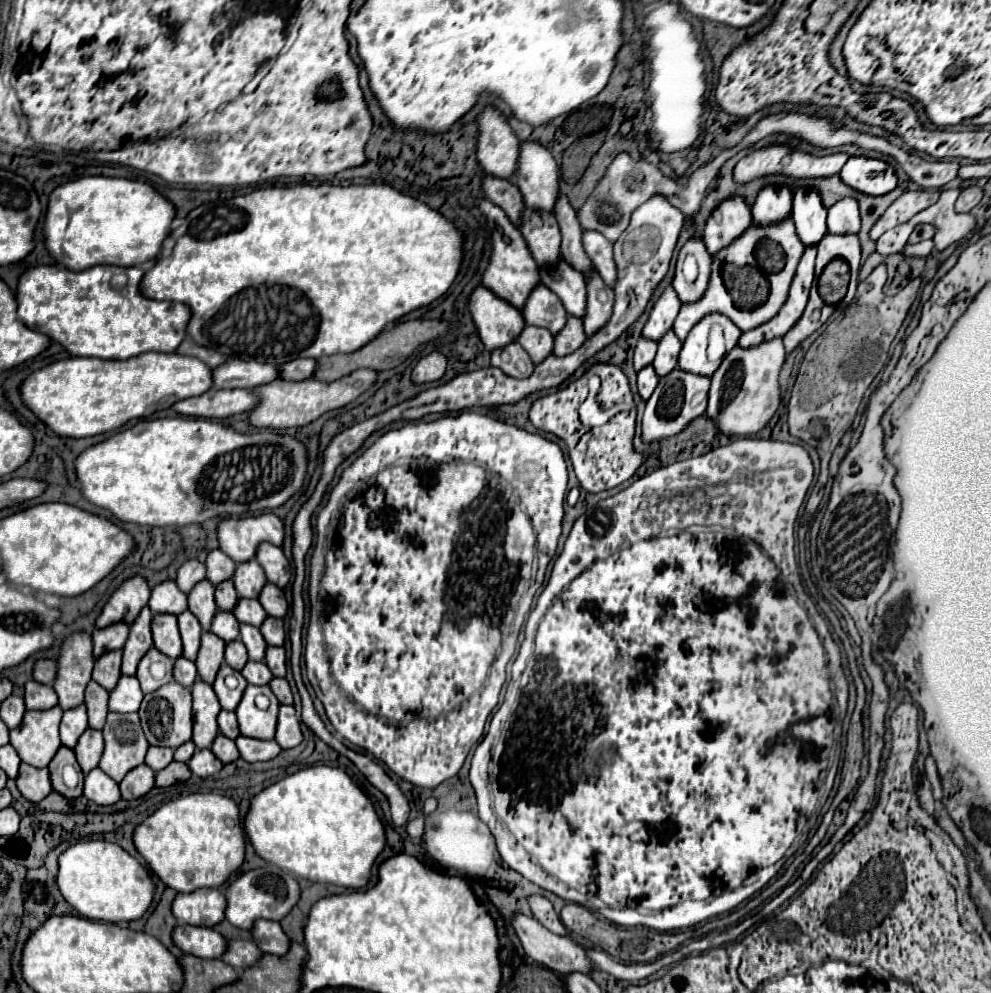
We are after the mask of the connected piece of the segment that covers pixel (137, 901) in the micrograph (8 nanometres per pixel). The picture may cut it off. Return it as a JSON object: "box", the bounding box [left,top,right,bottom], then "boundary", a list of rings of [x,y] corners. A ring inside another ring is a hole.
{"box":[57,841,153,923],"boundary":[[[79,841],[59,855],[57,887],[63,899],[85,919],[119,923],[139,919],[153,901],[153,879],[145,865],[109,841]]]}

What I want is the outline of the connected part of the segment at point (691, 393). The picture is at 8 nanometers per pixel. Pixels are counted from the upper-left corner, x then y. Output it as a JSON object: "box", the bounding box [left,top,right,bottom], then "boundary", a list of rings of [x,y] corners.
{"box":[643,369,709,441],"boundary":[[[673,369],[669,375],[659,377],[657,387],[645,405],[643,439],[657,441],[663,437],[677,435],[693,417],[705,413],[707,391],[709,391],[709,377],[707,375],[695,375],[695,373],[689,373],[683,369]]]}

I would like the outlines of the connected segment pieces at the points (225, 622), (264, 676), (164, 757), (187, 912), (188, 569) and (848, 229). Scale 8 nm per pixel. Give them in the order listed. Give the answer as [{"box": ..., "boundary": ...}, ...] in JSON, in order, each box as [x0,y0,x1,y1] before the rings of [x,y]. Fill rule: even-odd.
[{"box":[211,611,239,643],"boundary":[[[219,611],[213,621],[211,621],[211,633],[215,633],[217,637],[221,637],[225,643],[233,641],[239,637],[239,629],[237,629],[237,619],[229,613],[229,611]]]},{"box":[241,661,273,685],"boundary":[[[247,661],[245,667],[241,669],[241,675],[253,685],[267,685],[269,679],[273,677],[263,661]]]},{"box":[145,745,173,771],"boundary":[[[151,745],[147,749],[147,755],[145,755],[145,763],[155,771],[163,769],[165,765],[169,765],[171,759],[173,759],[173,749],[169,749],[169,747],[153,747]]]},{"box":[171,889,225,927],"boundary":[[[197,889],[191,893],[177,893],[171,911],[179,923],[213,927],[223,921],[225,897],[219,889]]]},{"box":[175,559,205,593],"boundary":[[[191,559],[191,561],[185,561],[185,563],[177,569],[177,579],[175,579],[175,583],[177,583],[177,587],[179,587],[183,593],[189,593],[189,589],[191,589],[197,581],[201,581],[201,579],[205,579],[205,565],[203,565],[201,561]]]},{"box":[827,197,859,233],"boundary":[[[841,197],[827,207],[827,229],[831,233],[857,233],[859,225],[859,207],[853,197]]]}]

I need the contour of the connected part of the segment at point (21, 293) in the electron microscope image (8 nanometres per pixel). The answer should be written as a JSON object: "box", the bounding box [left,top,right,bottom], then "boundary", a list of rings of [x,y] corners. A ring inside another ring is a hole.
{"box":[15,265,225,367],"boundary":[[[61,265],[29,267],[17,281],[15,301],[17,319],[29,329],[59,343],[73,357],[99,357],[99,359],[129,359],[147,351],[175,351],[195,357],[207,367],[217,367],[225,359],[211,349],[201,349],[185,339],[185,325],[189,321],[189,309],[171,301],[149,301],[137,293],[137,283],[143,277],[143,269],[95,265],[83,271],[69,271]],[[113,275],[127,275],[127,283],[121,289],[111,285]]]}

